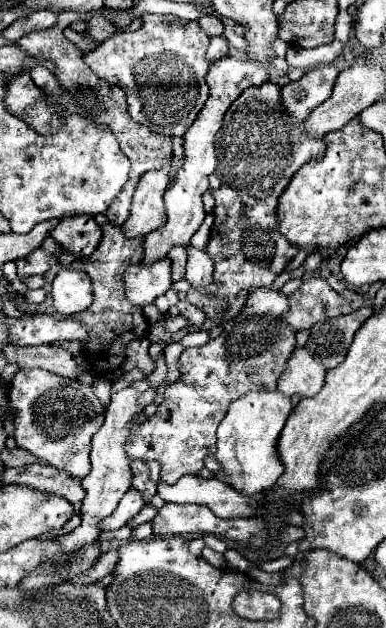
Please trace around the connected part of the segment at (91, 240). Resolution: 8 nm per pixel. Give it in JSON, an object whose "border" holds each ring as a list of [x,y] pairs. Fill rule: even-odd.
{"border":[[[71,216],[71,220],[59,220],[51,236],[61,244],[63,250],[75,258],[85,258],[95,252],[101,240],[101,226],[93,216]]]}

